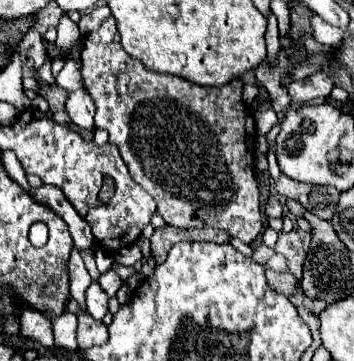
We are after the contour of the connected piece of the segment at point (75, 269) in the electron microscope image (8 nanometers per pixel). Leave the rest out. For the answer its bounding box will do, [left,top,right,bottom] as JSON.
[68,248,94,306]

